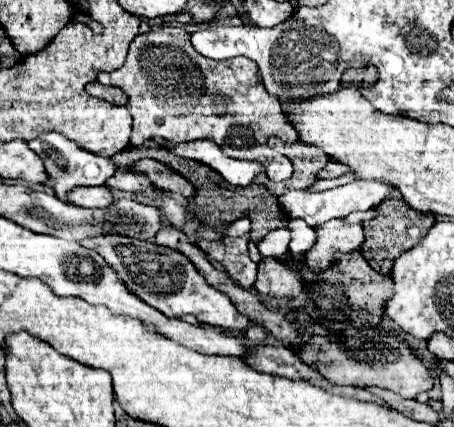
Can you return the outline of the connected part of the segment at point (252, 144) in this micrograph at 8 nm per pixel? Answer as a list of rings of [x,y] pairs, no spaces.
[[[160,26],[148,34],[138,34],[136,40],[130,44],[130,52],[126,56],[124,66],[108,74],[98,74],[96,80],[100,80],[106,86],[122,88],[128,94],[126,108],[134,118],[130,144],[140,146],[144,144],[144,140],[150,140],[150,138],[164,138],[170,142],[212,140],[218,146],[226,148],[228,158],[260,162],[266,166],[270,180],[286,182],[292,176],[292,164],[288,162],[288,158],[284,158],[280,152],[268,146],[268,138],[276,136],[288,142],[296,142],[298,132],[286,120],[278,100],[266,94],[262,82],[256,76],[258,66],[248,58],[230,58],[224,62],[208,60],[202,54],[196,54],[196,50],[192,50],[192,44],[188,42],[188,38],[190,34],[184,32],[182,26],[178,28]]]

